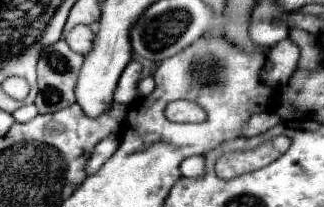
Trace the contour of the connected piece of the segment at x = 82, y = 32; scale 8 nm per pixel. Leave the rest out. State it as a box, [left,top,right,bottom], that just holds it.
[65,25,93,55]

